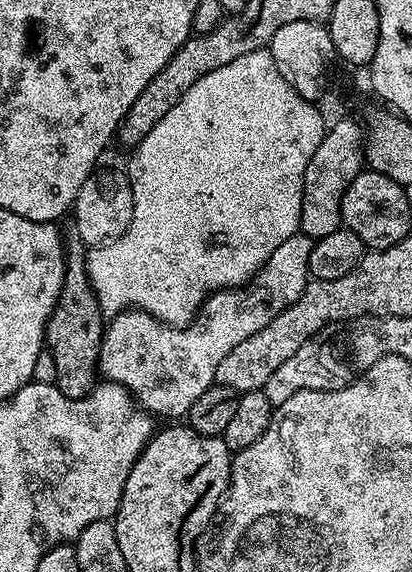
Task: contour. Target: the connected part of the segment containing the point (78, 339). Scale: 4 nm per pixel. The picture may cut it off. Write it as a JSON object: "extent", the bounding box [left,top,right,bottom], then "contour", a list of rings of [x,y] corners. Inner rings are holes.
{"extent":[44,231,104,399],"contour":[[[75,231],[65,238],[64,244],[66,246],[64,287],[60,291],[60,299],[46,324],[44,345],[56,363],[54,384],[64,395],[68,395],[68,399],[80,399],[91,393],[100,381],[98,356],[102,346],[104,314],[102,308],[98,306],[98,300],[88,279],[87,245]]]}

